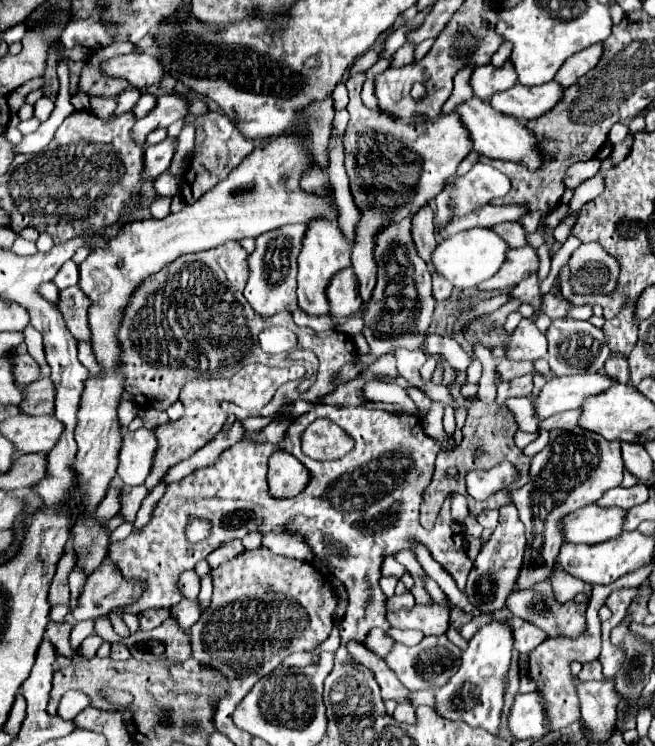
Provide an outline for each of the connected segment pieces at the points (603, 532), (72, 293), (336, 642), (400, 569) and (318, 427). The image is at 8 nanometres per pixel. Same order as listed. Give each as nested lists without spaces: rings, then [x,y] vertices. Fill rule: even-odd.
[[[596,504],[584,506],[564,518],[566,542],[598,544],[620,536],[626,522],[626,510],[600,508]]]
[[[78,286],[60,290],[58,308],[66,320],[68,330],[74,334],[76,340],[90,340],[90,328],[86,322],[88,306],[90,306],[90,300],[82,294]]]
[[[335,624],[330,637],[325,640],[316,650],[313,650],[312,653],[315,655],[321,655],[324,651],[335,652],[340,646],[340,634],[339,634],[339,625]]]
[[[388,556],[388,558],[384,558],[384,562],[382,562],[382,574],[384,574],[384,576],[396,576],[396,578],[400,578],[400,576],[404,574],[404,566],[400,566],[400,564],[394,560],[394,556]]]
[[[318,418],[306,428],[302,450],[316,460],[336,460],[352,450],[352,438],[330,418]]]

